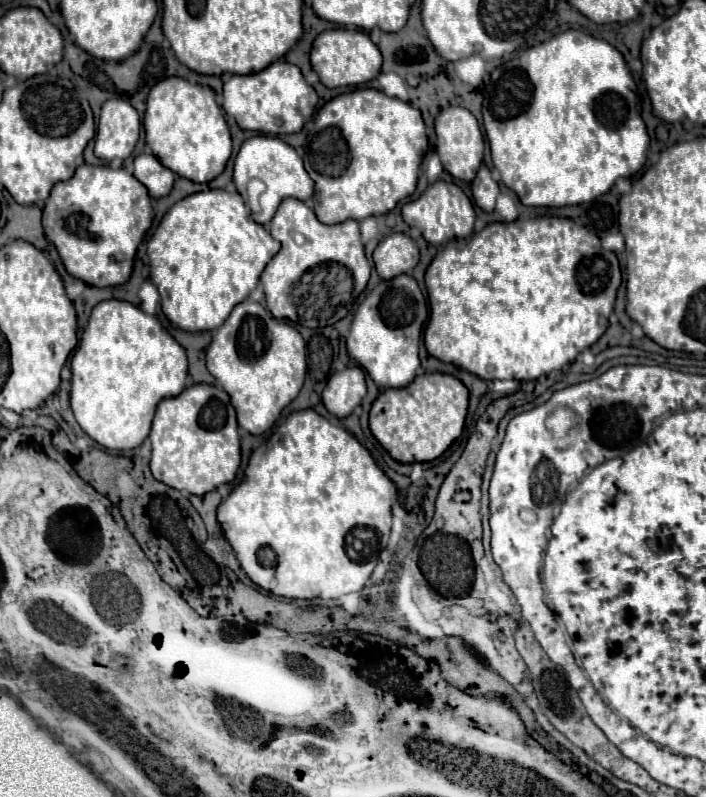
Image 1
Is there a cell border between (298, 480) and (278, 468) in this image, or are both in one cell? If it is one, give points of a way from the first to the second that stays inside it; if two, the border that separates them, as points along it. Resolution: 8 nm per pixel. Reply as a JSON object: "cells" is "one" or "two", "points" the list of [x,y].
{"cells":"one","points":[[294,468]]}

